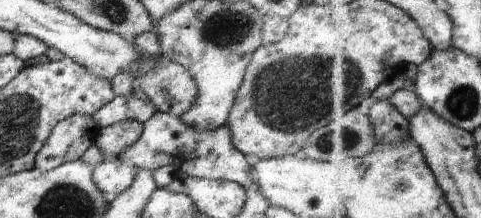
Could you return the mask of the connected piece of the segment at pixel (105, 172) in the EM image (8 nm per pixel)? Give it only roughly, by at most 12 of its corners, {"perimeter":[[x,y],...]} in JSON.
{"perimeter":[[117,157],[94,167],[92,179],[111,202],[133,184],[137,169]]}

